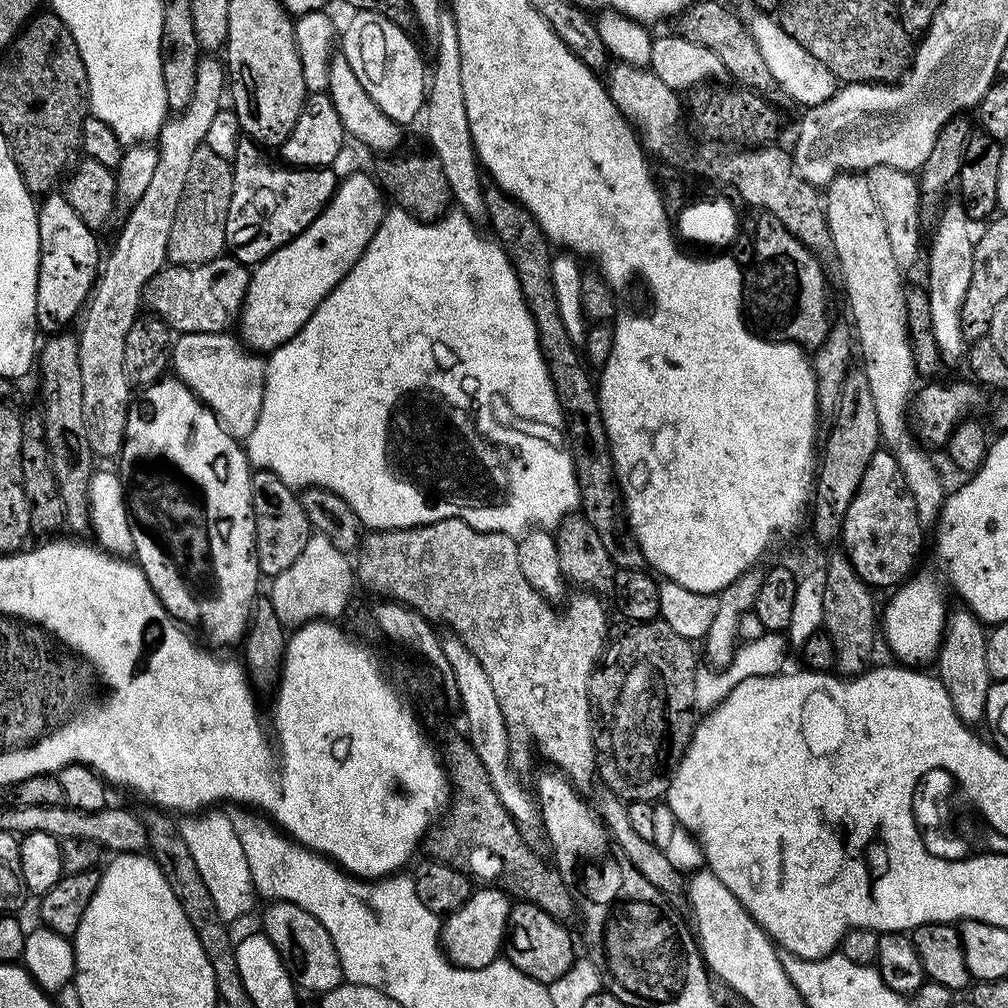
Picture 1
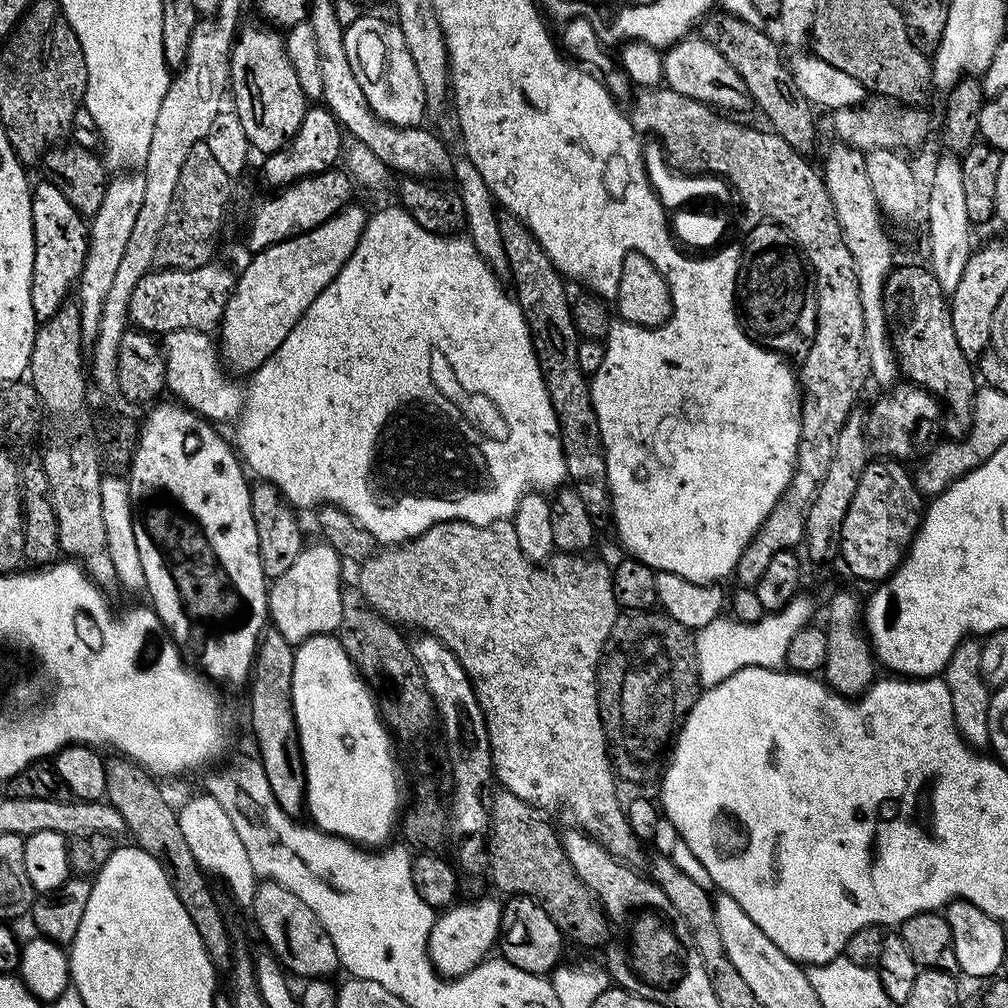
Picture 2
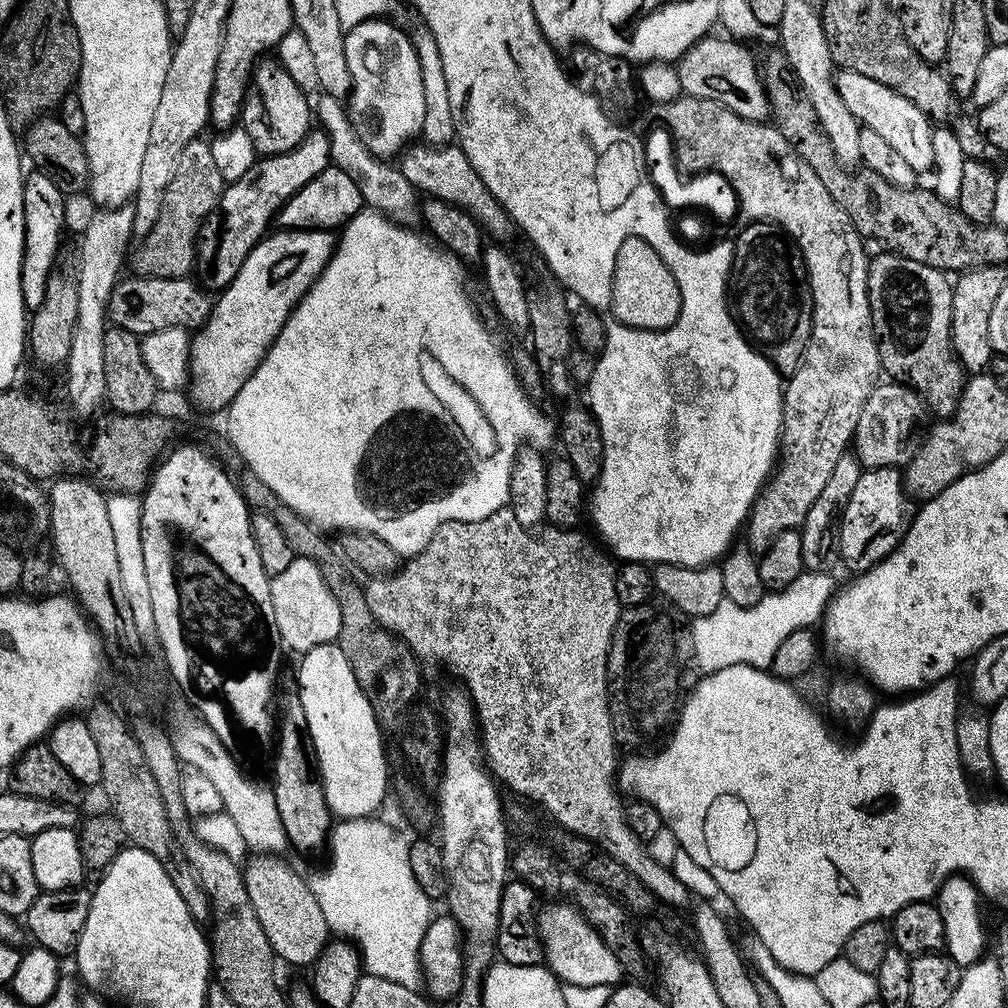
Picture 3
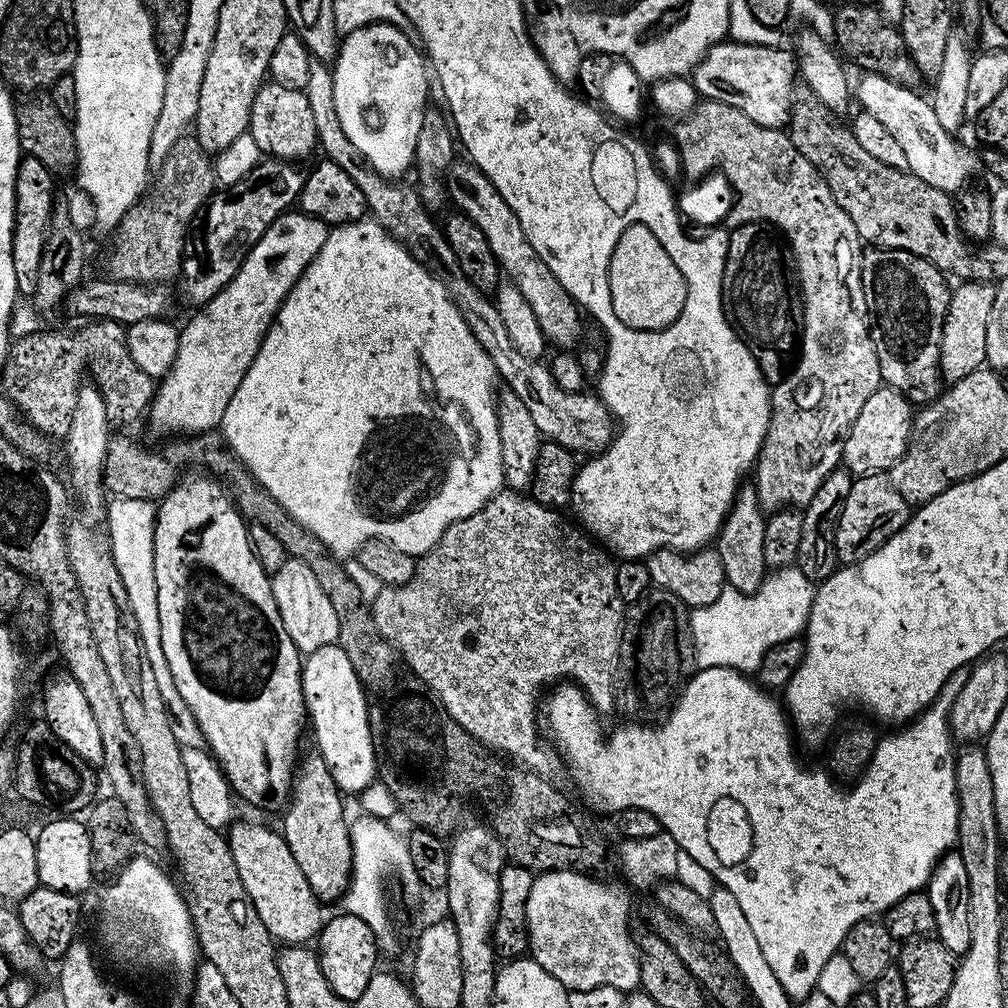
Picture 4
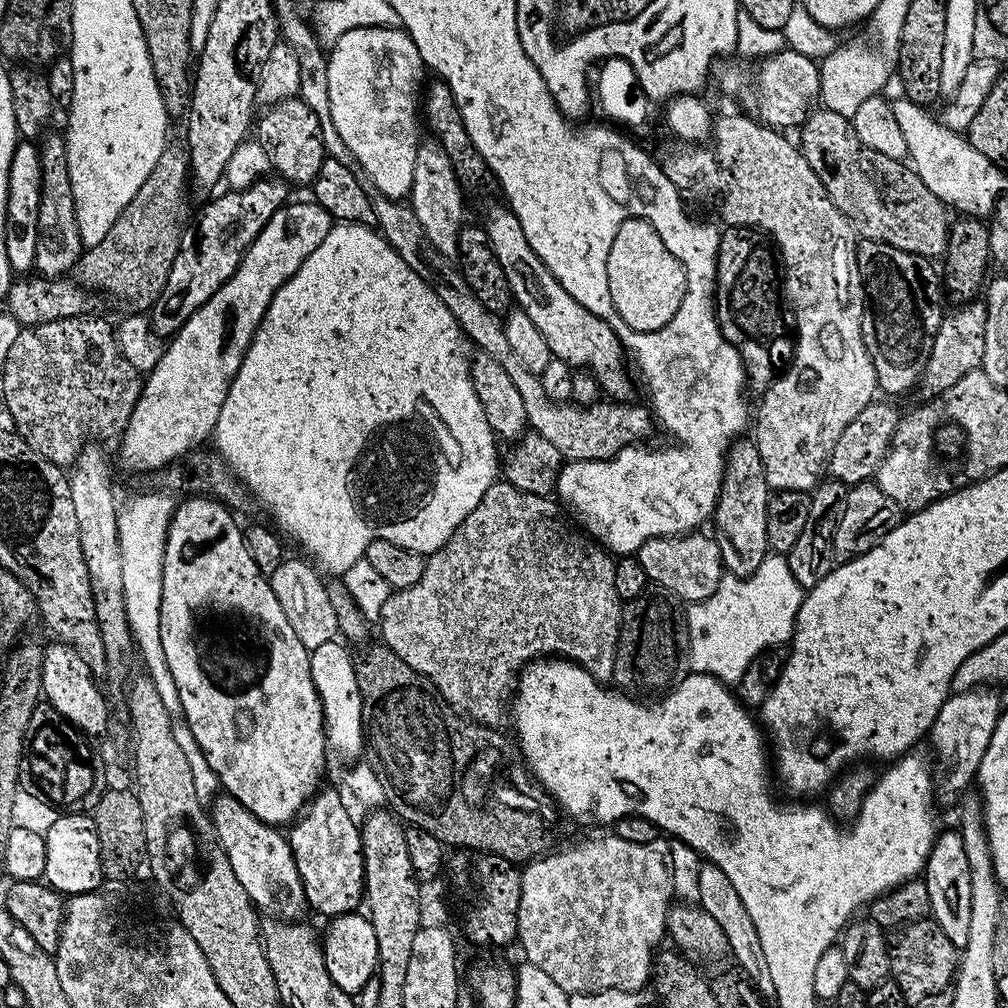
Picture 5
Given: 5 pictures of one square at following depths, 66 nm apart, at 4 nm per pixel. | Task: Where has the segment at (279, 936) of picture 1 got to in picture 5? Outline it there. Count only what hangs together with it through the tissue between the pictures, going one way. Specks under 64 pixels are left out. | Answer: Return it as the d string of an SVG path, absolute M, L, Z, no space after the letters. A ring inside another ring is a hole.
M227 794L217 795L210 805L212 825L218 834L218 842L222 850L226 850L226 858L230 858L230 867L238 882L242 882L242 890L256 905L257 909L272 908L277 904L284 908L285 917L300 918L306 912L304 887L288 845L287 835L279 827L263 824L258 817L250 814L242 802ZM285 888L288 893L276 900L276 892Z

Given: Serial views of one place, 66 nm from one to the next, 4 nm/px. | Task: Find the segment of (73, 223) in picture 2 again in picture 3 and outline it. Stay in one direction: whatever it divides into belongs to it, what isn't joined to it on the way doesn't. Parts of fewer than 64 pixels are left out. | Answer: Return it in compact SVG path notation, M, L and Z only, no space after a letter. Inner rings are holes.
M29 171L24 177L22 210L24 211L24 253L22 254L22 298L24 307L35 310L46 298L46 282L61 255L60 239L64 236L64 200L66 194L50 182L45 172Z

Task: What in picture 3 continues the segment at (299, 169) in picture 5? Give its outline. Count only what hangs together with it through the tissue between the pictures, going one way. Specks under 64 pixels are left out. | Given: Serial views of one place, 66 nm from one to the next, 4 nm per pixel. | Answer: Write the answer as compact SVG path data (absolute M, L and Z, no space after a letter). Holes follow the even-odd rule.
M261 59L252 69L242 109L242 126L250 134L250 142L254 142L257 153L277 156L294 150L294 146L306 139L313 124L314 112L309 97L298 86L298 82L286 74L279 60Z

